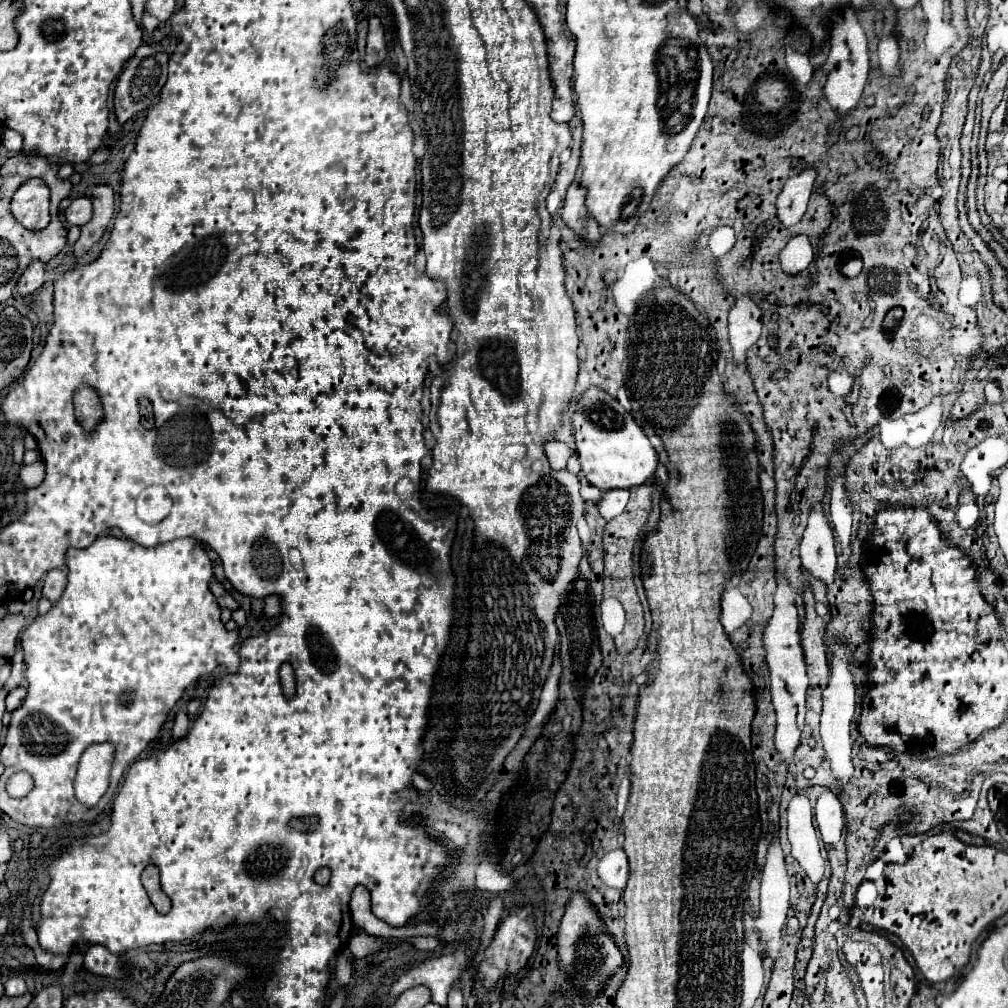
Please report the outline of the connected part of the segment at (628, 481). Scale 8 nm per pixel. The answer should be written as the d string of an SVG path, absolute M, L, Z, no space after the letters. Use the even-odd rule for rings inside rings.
M597 387L585 391L571 421L575 427L575 449L581 459L581 473L591 485L599 487L601 491L631 489L647 483L655 475L659 465L655 447L651 445L645 431L635 423L635 419L625 413L617 399L609 397L605 391Z

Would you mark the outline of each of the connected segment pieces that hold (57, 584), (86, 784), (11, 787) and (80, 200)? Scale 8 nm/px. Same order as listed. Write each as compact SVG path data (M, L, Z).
M51 571L45 577L45 585L43 585L43 597L47 597L51 601L51 605L55 605L63 593L67 585L67 571Z
M93 744L80 757L75 777L75 797L87 807L95 807L109 787L109 769L113 761L113 745Z
M21 771L21 773L15 773L9 783L7 783L7 793L11 797L25 797L29 791L33 789L33 779L29 773Z
M77 197L73 199L73 203L67 207L65 211L65 219L71 223L71 225L85 225L89 219L93 217L93 211L91 211L91 201L87 197Z

